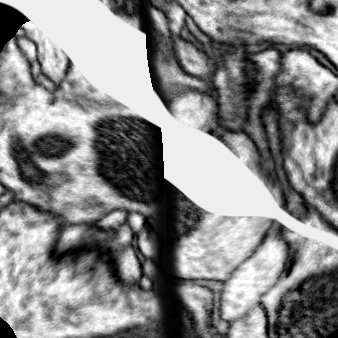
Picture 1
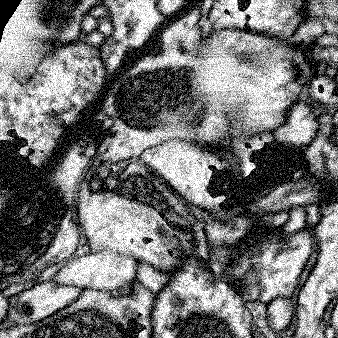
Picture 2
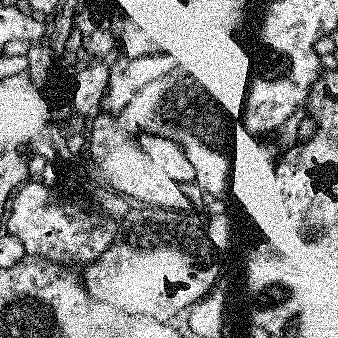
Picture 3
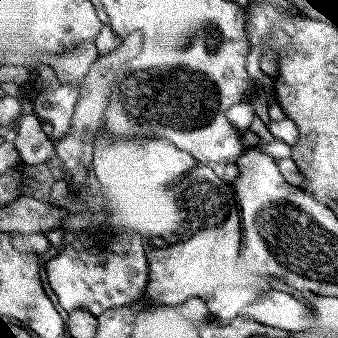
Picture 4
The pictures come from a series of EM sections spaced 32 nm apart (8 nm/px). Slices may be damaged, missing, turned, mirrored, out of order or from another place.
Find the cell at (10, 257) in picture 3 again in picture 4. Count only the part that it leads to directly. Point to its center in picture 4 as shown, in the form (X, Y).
(83, 324)

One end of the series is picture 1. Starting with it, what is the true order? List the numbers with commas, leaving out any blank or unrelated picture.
1, 2, 3, 4

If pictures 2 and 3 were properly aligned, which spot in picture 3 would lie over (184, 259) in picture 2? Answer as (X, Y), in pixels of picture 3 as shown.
(88, 267)

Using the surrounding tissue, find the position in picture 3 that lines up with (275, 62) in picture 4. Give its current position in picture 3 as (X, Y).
(315, 132)

